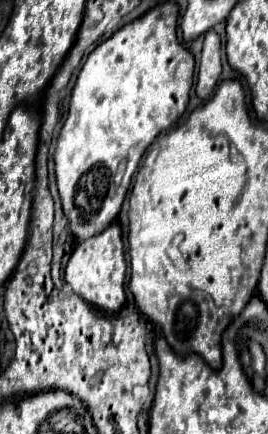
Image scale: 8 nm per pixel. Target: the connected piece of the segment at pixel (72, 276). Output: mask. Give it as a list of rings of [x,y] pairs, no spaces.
[[[118,224],[108,226],[104,232],[80,242],[66,266],[66,282],[78,292],[88,304],[98,306],[106,312],[120,312],[126,300],[124,294],[124,276],[126,276],[126,262],[124,262],[124,244],[122,232]]]

